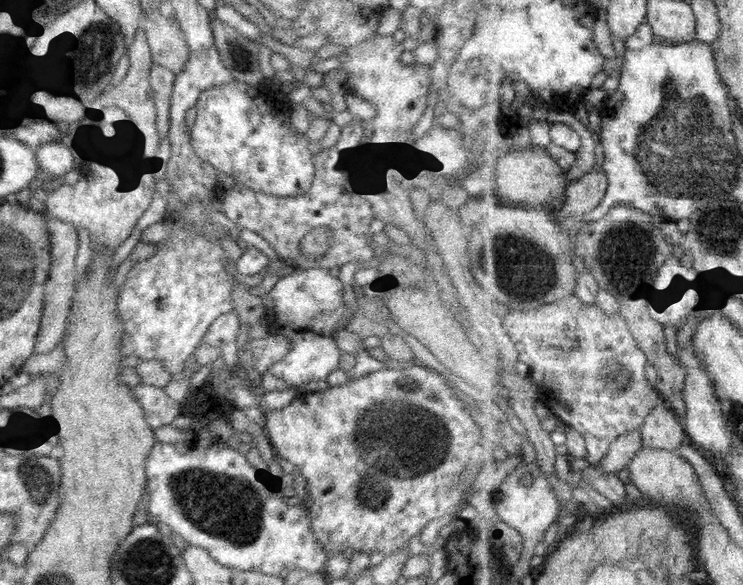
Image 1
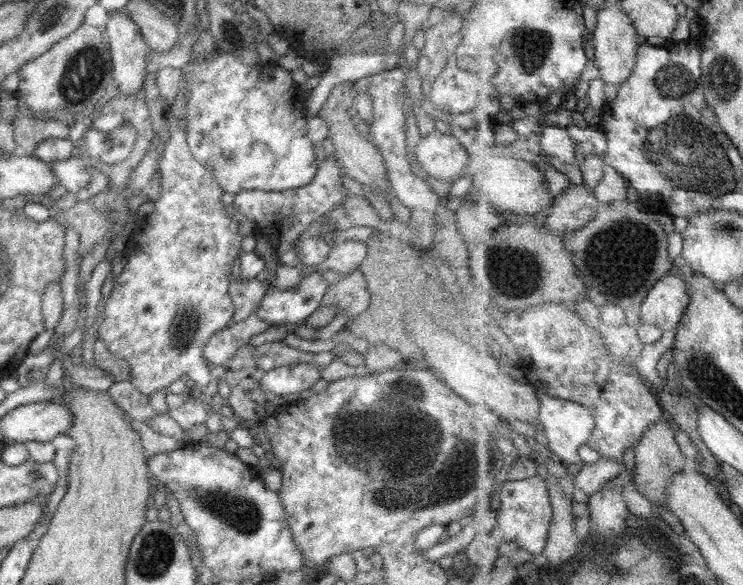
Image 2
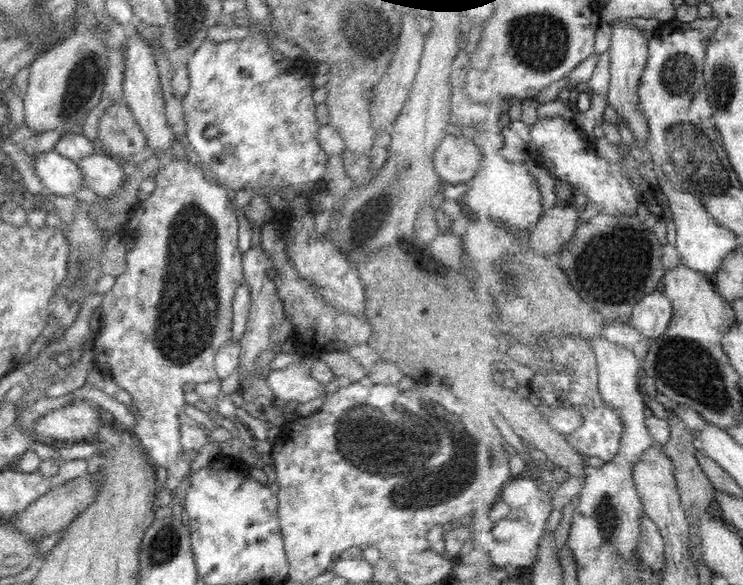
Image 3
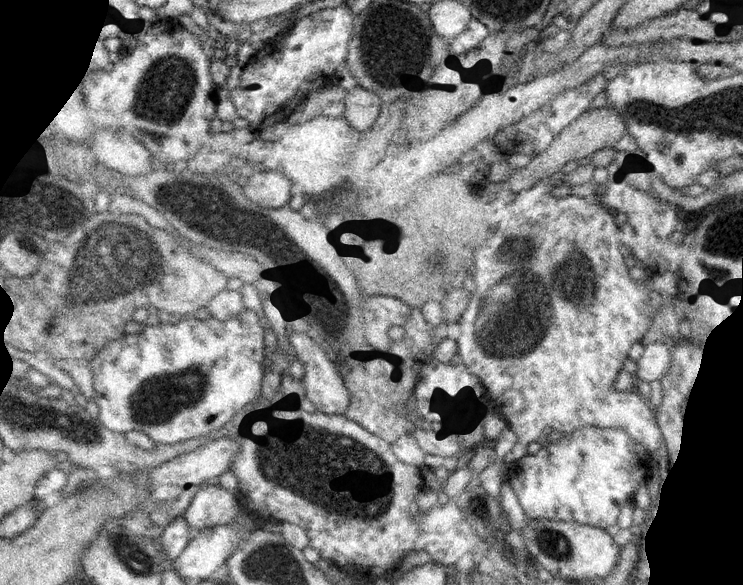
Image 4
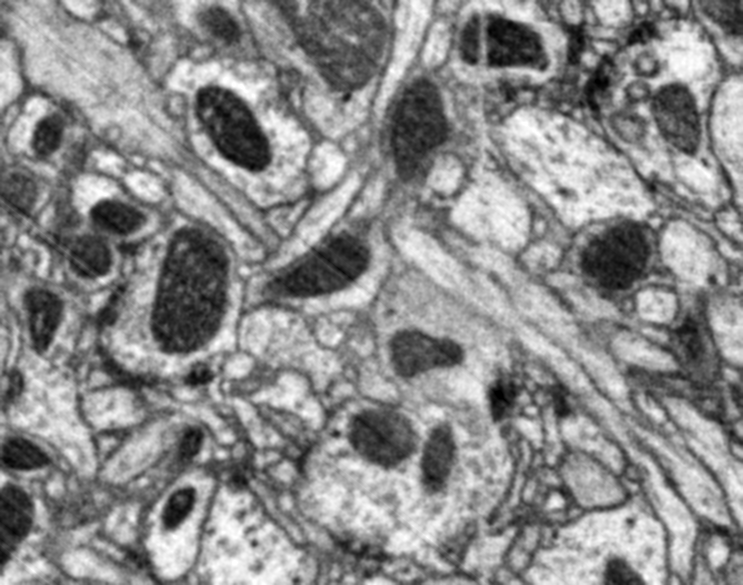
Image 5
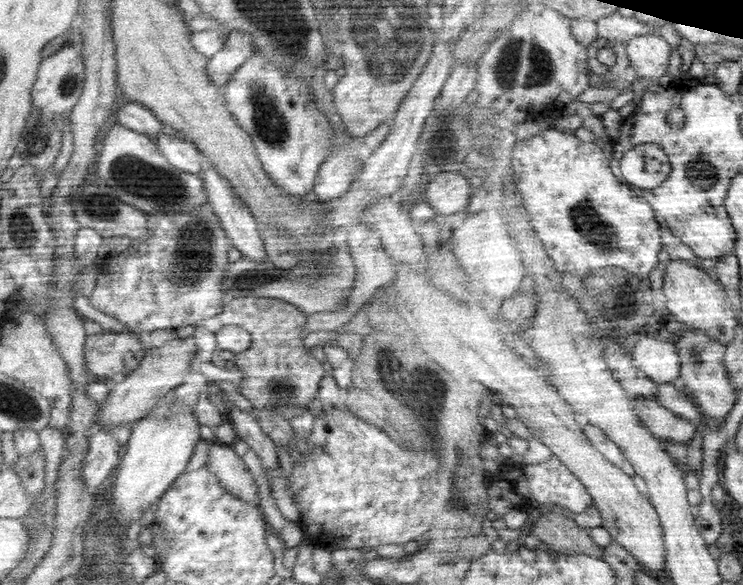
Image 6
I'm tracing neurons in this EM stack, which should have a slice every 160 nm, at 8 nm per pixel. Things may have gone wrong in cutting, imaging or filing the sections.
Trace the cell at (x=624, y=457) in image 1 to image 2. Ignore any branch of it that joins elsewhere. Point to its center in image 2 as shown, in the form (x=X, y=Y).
(x=590, y=478)

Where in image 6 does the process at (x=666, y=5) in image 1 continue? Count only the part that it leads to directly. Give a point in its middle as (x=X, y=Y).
(x=650, y=56)

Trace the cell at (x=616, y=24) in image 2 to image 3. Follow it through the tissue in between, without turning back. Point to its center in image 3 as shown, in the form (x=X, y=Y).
(x=629, y=48)

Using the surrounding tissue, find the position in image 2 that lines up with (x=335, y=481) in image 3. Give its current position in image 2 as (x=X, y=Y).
(x=335, y=484)

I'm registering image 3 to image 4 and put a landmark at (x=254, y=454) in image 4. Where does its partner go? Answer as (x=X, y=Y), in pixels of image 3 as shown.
(x=185, y=210)

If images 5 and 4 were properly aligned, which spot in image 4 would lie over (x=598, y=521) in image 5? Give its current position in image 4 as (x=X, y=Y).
(x=646, y=125)

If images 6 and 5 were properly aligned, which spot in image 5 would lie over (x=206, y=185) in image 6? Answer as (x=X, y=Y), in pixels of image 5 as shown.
(x=195, y=212)

